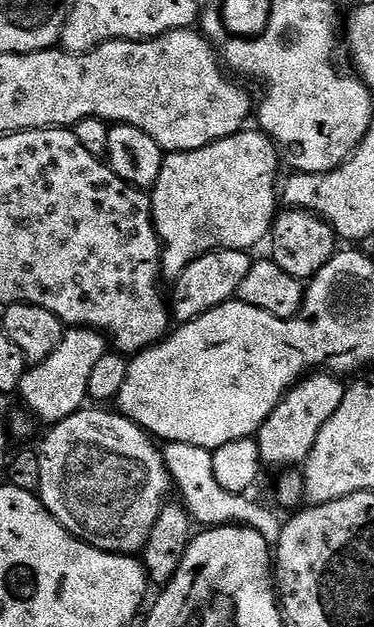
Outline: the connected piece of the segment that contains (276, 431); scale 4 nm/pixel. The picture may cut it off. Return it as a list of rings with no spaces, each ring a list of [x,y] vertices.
[[[313,372],[302,377],[297,385],[287,391],[275,412],[267,416],[267,420],[255,435],[262,463],[266,467],[300,467],[311,448],[315,448],[315,440],[319,437],[319,432],[323,432],[323,424],[327,424],[327,420],[335,416],[339,404],[343,404],[346,389],[346,383],[329,372]]]

